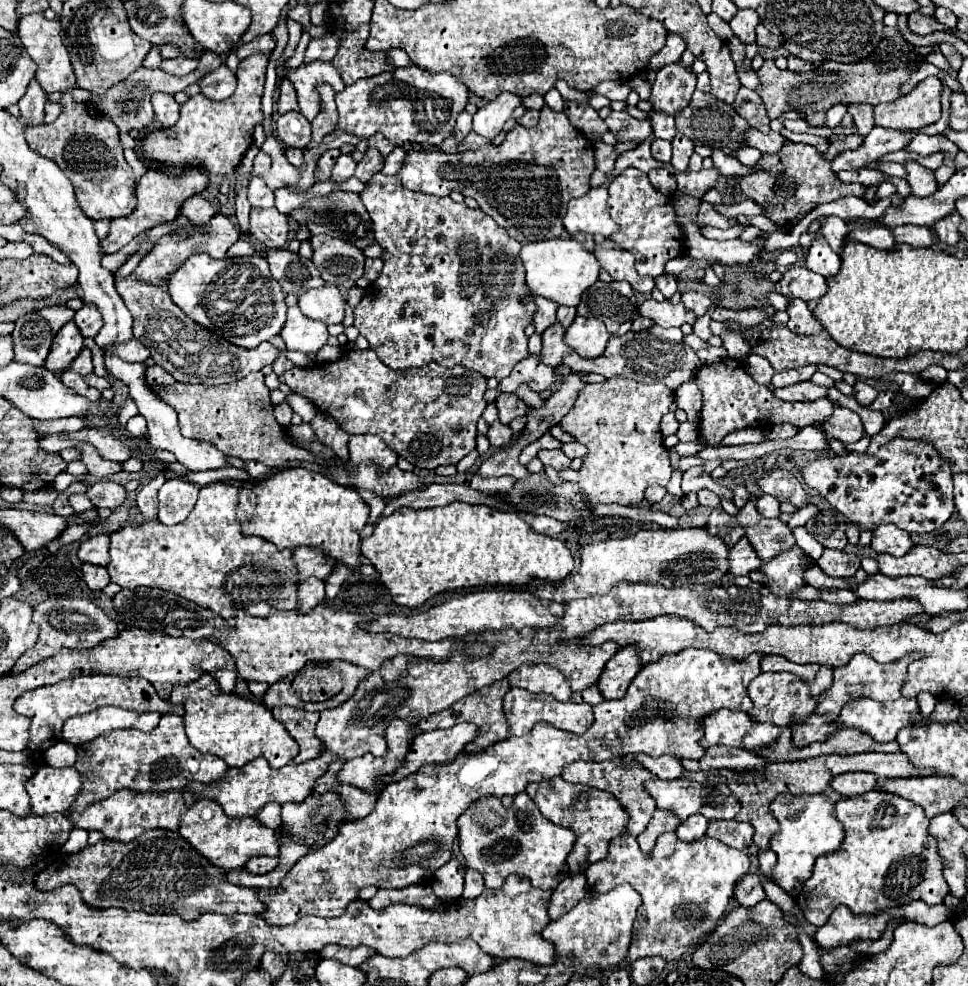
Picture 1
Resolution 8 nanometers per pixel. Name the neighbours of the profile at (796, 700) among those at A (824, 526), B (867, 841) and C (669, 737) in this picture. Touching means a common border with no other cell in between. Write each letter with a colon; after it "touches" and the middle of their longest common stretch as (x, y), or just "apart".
A: apart
B: apart
C: touches (748, 693)

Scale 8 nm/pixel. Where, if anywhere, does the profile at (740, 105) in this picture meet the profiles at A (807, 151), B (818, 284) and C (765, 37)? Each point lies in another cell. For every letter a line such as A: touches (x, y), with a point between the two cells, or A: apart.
A: apart
B: apart
C: apart

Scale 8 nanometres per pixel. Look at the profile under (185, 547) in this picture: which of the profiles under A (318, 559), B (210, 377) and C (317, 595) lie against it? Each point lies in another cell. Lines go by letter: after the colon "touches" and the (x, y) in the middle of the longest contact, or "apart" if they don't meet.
A: touches (296, 566)
B: apart
C: touches (297, 596)

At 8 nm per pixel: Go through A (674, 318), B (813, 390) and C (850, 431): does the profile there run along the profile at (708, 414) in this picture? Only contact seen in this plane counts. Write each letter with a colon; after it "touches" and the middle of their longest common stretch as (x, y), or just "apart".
A: apart
B: touches (797, 401)
C: touches (829, 416)

